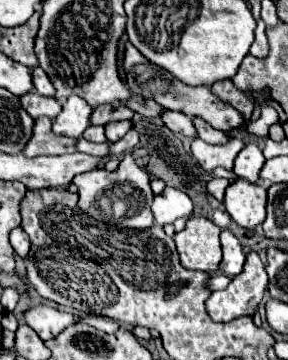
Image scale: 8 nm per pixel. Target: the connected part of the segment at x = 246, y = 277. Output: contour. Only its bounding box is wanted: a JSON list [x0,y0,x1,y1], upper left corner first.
[206,251,268,321]

